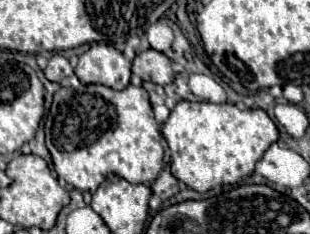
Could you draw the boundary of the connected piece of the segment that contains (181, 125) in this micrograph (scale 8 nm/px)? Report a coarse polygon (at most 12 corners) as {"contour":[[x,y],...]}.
{"contour":[[181,101],[171,173],[235,185],[279,139],[263,109]]}

